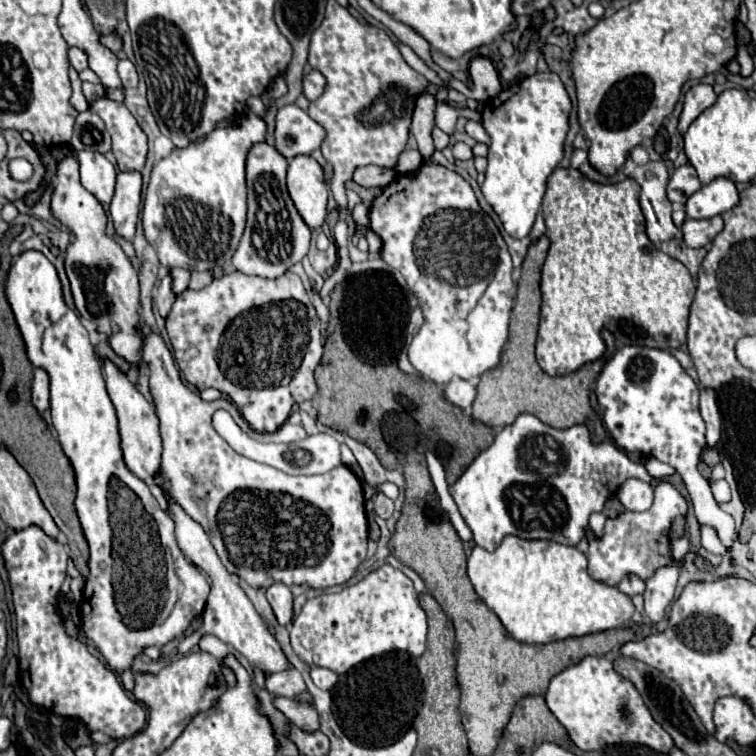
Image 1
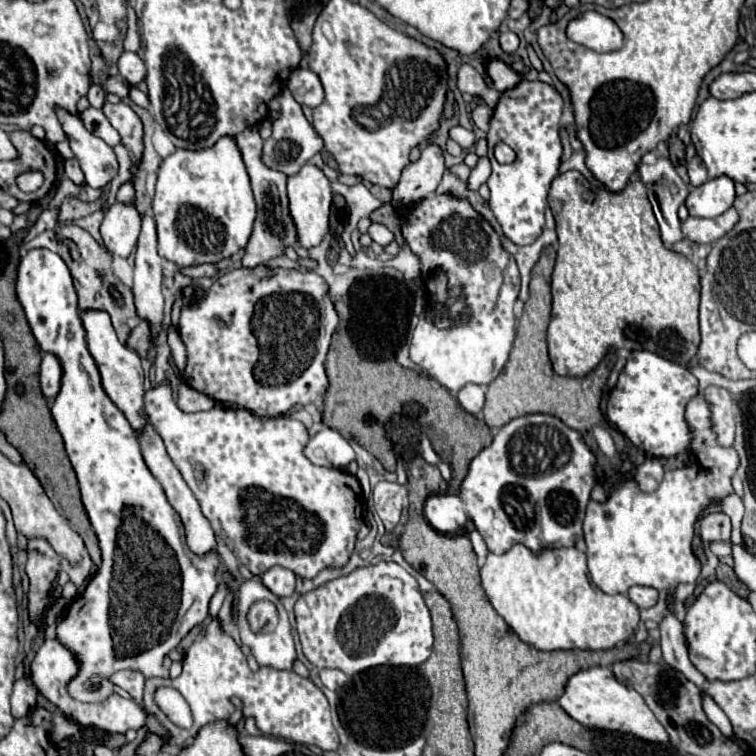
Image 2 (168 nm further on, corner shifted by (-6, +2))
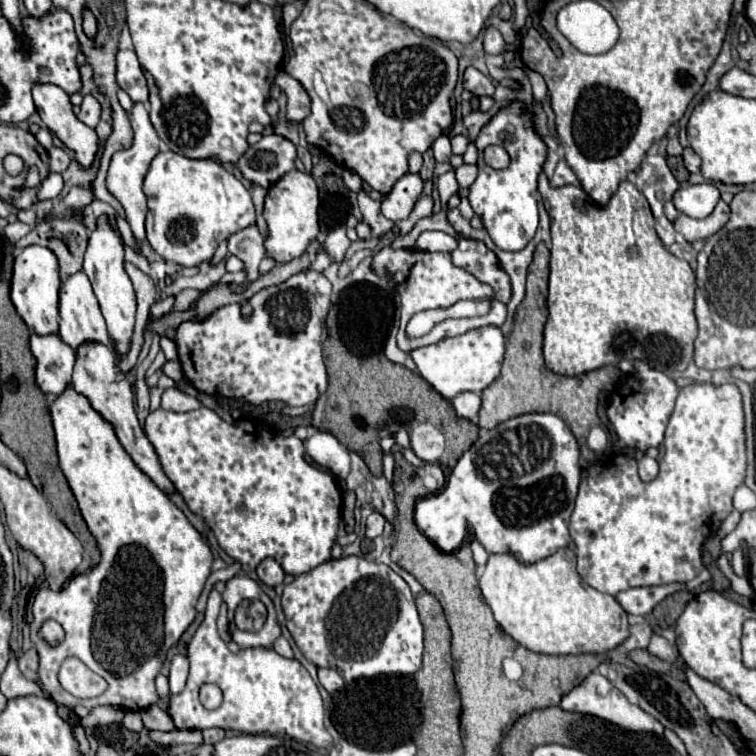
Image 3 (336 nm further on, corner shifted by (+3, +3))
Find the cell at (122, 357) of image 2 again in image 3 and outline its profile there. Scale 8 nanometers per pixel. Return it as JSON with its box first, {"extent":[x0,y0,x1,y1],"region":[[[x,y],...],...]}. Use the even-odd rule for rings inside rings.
{"extent":[59,272,109,350],"region":[[[77,272],[63,280],[61,290],[59,290],[59,316],[61,316],[59,334],[61,334],[63,342],[69,344],[73,350],[77,350],[79,344],[87,344],[87,342],[97,342],[97,344],[109,346],[109,334],[107,334],[105,320],[101,316],[99,302],[93,294],[89,278],[83,272]]]}

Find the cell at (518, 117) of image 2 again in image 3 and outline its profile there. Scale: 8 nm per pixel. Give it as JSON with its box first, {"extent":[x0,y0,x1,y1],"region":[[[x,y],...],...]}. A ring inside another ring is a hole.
{"extent":[469,100,547,250],"region":[[[511,100],[507,106],[499,108],[497,114],[481,128],[477,140],[475,140],[477,152],[479,152],[479,176],[475,184],[471,186],[469,202],[475,210],[475,214],[483,220],[483,226],[487,228],[491,240],[501,250],[523,250],[527,242],[535,236],[539,214],[537,214],[537,176],[543,170],[545,158],[547,158],[547,146],[543,138],[535,130],[533,112],[527,110],[527,106],[521,100]],[[489,144],[503,144],[511,156],[511,164],[505,170],[493,170],[491,166],[485,166],[483,162],[483,150]]]}

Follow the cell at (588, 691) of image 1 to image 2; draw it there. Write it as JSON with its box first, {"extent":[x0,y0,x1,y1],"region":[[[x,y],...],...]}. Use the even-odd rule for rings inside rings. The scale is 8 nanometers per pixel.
{"extent":[558,667,670,743],"region":[[[592,667],[592,669],[572,675],[566,685],[566,691],[558,699],[558,703],[572,719],[582,723],[584,727],[622,731],[622,733],[630,733],[630,735],[636,735],[646,741],[670,743],[668,733],[658,723],[654,713],[648,709],[644,699],[632,687],[626,687],[624,683],[620,683],[614,677],[614,673],[606,667]]]}

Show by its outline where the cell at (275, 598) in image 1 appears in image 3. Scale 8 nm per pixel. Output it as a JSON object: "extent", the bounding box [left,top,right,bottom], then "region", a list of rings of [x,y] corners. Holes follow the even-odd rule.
{"extent":[257,558,285,586],"region":[[[265,558],[257,566],[257,576],[267,586],[279,586],[283,582],[283,578],[285,578],[285,572],[283,572],[283,568],[273,558]]]}

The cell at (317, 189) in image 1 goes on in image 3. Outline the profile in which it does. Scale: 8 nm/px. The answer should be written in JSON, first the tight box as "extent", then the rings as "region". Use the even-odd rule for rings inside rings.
{"extent":[263,170,319,262],"region":[[[291,170],[279,182],[275,182],[265,198],[263,218],[269,228],[269,238],[265,240],[267,256],[273,256],[277,262],[289,262],[299,258],[311,240],[319,234],[319,190],[311,174]]]}

